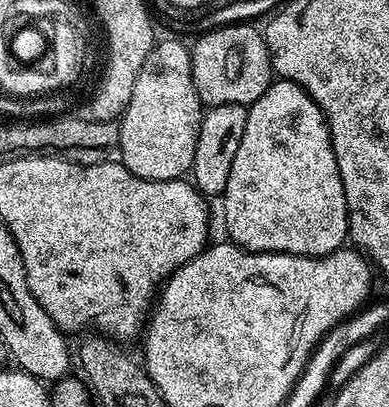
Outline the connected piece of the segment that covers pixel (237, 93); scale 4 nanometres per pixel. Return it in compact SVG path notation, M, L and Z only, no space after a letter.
M236 23L216 27L202 34L196 45L190 46L191 70L193 71L193 87L197 87L199 101L204 107L213 105L245 105L249 106L271 86L273 70L271 54L267 52L267 43L262 32L254 29L251 23Z

